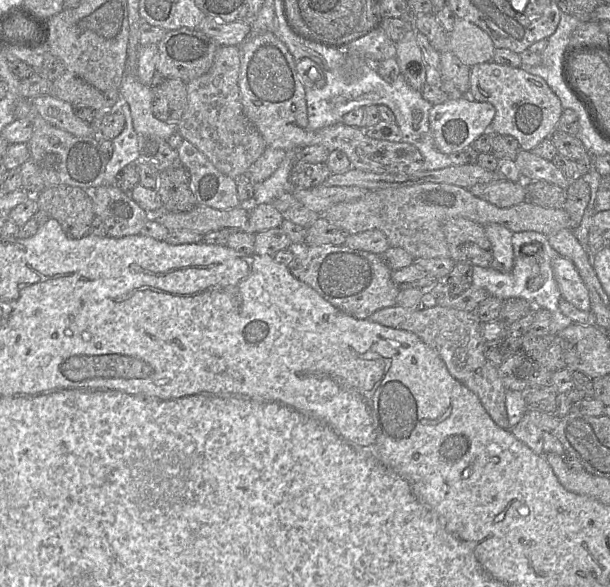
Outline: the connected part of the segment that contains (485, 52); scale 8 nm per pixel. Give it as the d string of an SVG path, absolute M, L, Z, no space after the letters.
M457 18L448 36L447 49L463 64L472 67L492 61L495 47L484 30L467 20Z

